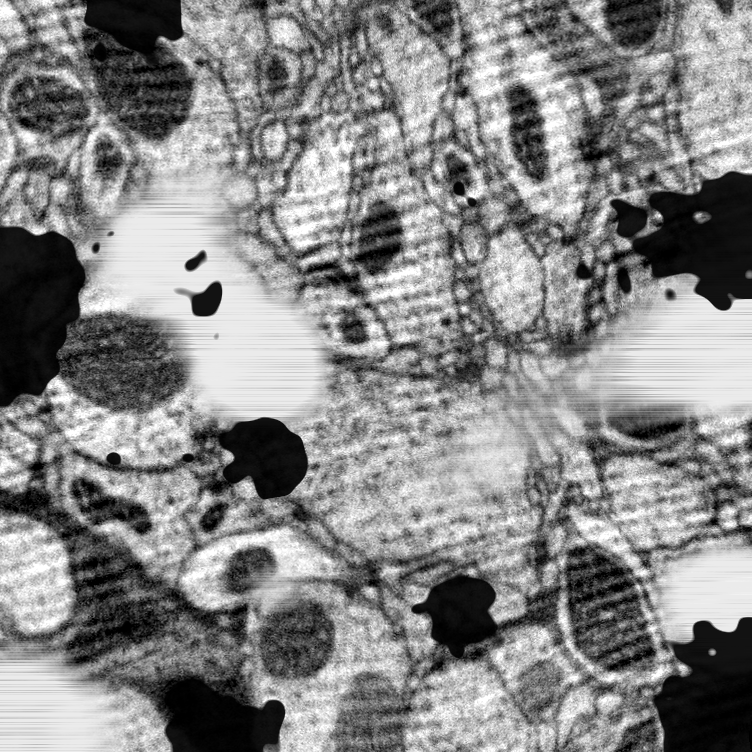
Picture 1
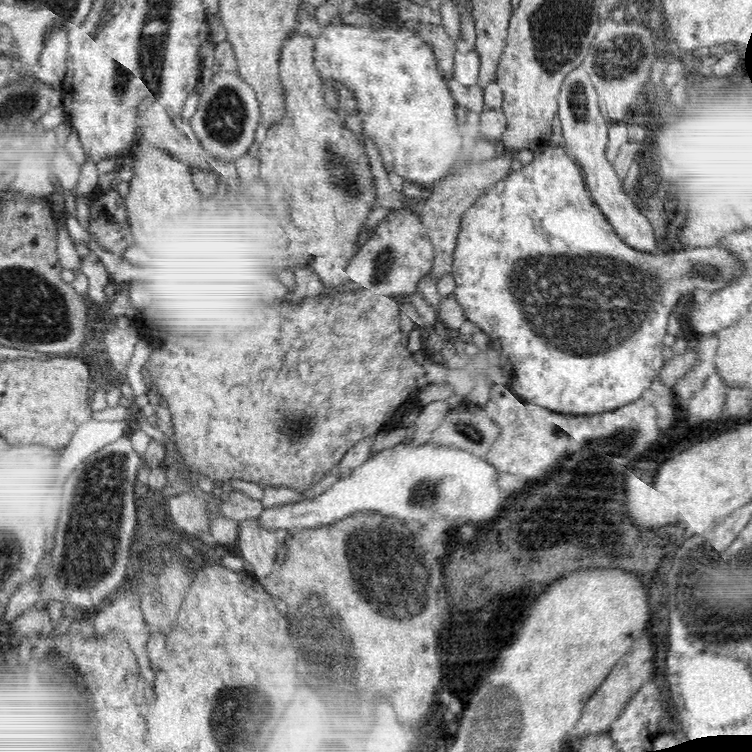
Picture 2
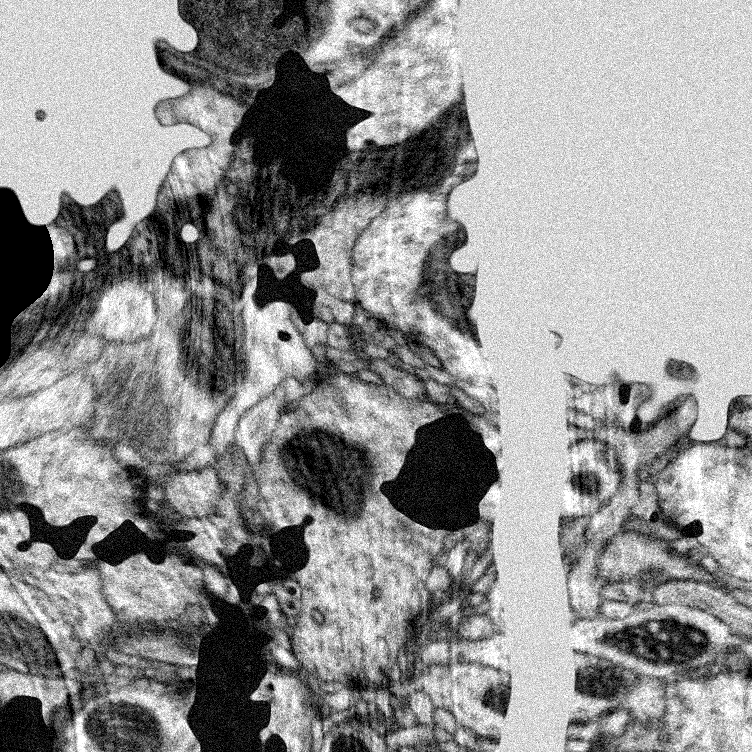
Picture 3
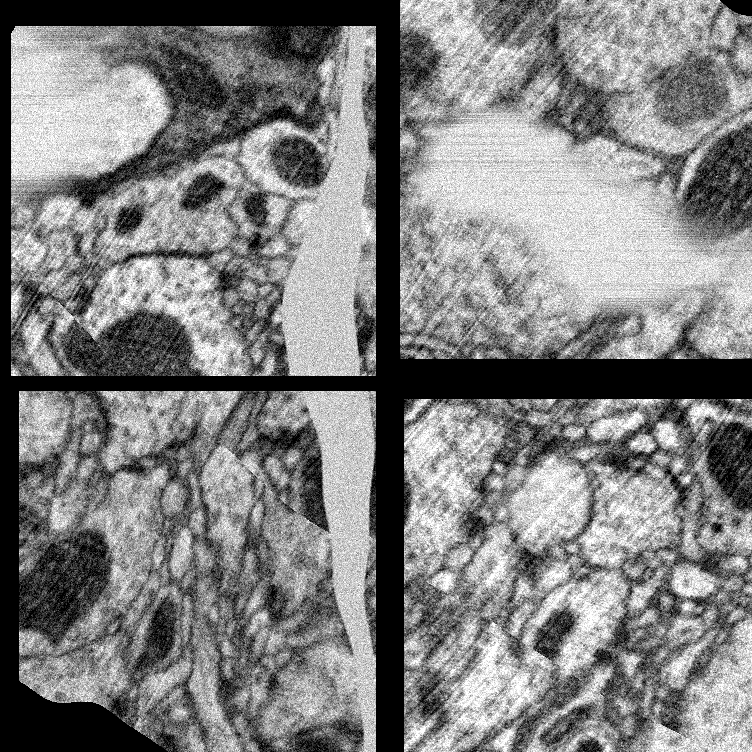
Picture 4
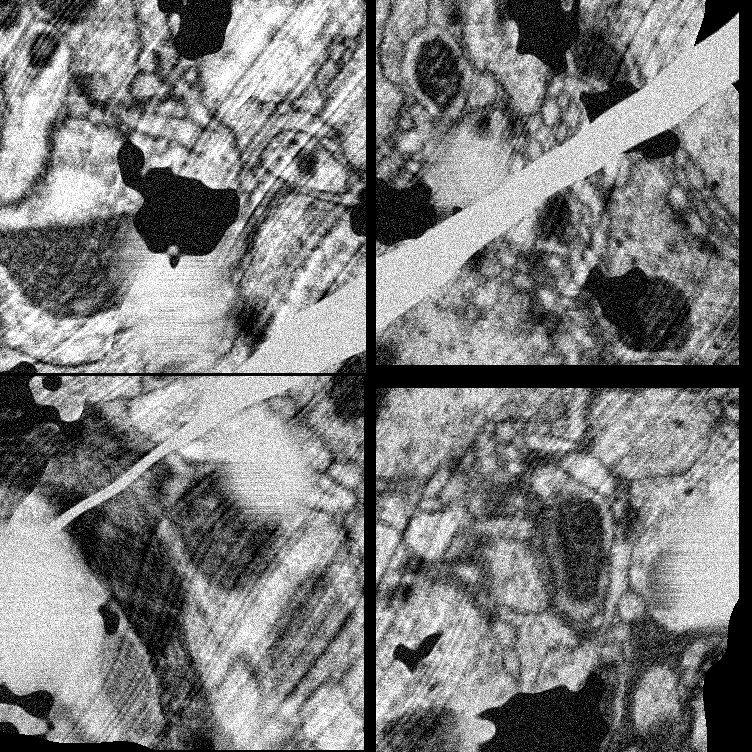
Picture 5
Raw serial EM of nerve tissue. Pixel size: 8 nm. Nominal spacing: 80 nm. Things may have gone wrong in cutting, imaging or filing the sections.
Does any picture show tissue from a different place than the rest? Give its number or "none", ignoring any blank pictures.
none

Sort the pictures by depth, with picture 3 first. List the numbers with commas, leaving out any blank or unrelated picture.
3, 5, 2, 1, 4

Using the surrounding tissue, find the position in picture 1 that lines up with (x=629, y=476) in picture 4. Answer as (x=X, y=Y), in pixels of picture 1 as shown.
(x=558, y=338)

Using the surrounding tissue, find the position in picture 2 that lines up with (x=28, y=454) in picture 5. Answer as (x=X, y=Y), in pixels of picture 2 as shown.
(x=539, y=509)

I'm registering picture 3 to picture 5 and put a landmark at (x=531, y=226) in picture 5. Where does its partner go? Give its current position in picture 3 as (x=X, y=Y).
(x=428, y=697)

